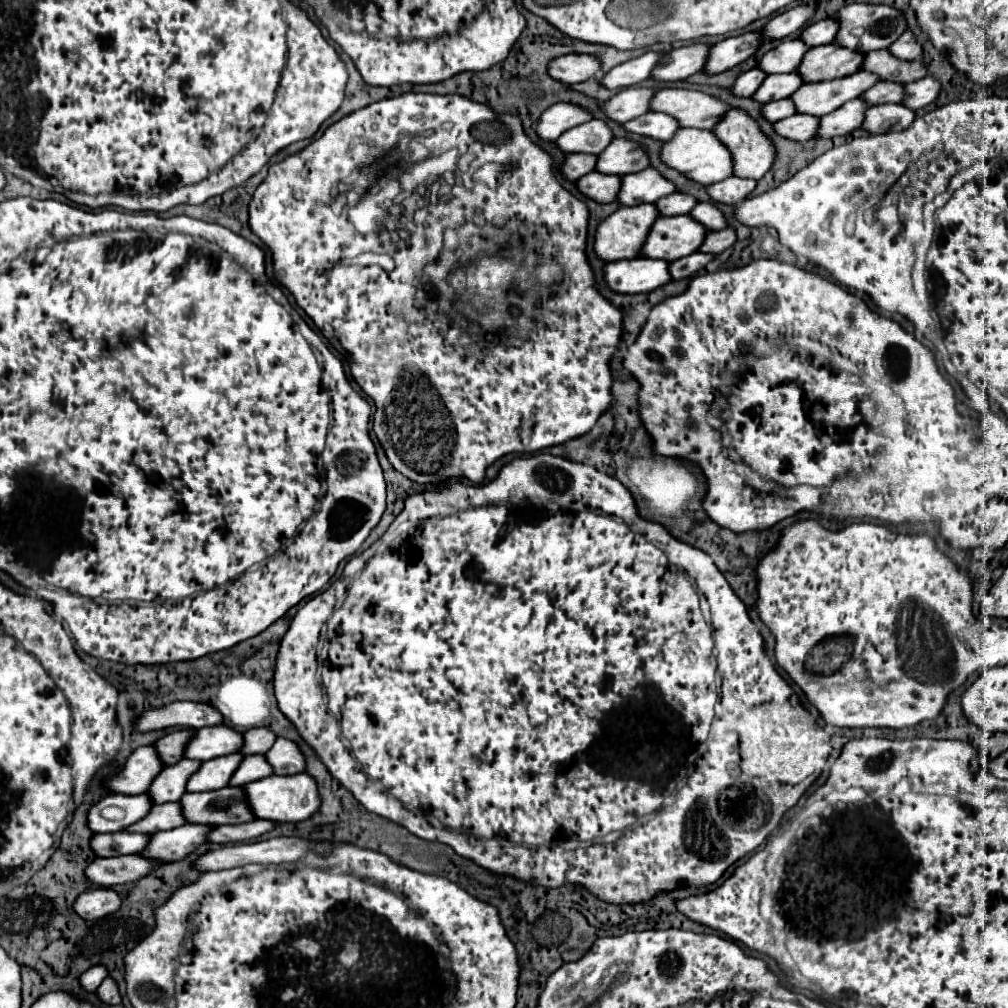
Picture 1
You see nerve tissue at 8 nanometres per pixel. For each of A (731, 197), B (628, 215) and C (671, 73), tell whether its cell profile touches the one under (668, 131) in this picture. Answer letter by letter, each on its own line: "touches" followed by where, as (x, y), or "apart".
A: apart
B: apart
C: apart

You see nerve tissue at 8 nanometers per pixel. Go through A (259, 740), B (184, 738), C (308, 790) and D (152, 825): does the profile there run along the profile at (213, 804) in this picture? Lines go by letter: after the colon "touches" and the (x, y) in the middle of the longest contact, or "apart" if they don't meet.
A: apart
B: apart
C: touches (250, 802)
D: touches (183, 811)

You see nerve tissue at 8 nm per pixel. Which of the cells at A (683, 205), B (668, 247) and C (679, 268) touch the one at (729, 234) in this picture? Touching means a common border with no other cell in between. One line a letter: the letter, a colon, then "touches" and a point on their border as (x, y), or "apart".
A: apart
B: touches (704, 240)
C: touches (707, 252)

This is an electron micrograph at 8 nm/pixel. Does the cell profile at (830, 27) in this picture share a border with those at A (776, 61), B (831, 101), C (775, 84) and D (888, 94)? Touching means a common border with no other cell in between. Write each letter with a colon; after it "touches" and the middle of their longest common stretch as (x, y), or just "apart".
A: touches (804, 41)
B: apart
C: apart
D: apart

